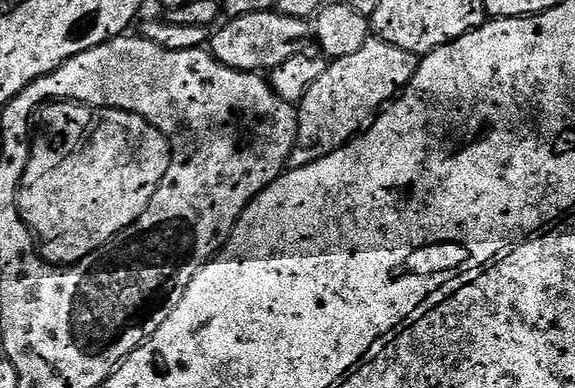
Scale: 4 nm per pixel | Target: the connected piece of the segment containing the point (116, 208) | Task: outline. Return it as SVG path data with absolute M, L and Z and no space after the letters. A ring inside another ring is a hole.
M64 99L49 104L39 117L40 138L31 142L16 204L25 225L40 236L40 256L57 267L74 265L96 249L103 249L106 242L114 240L146 211L172 165L172 149L158 127L124 109L93 109Z

